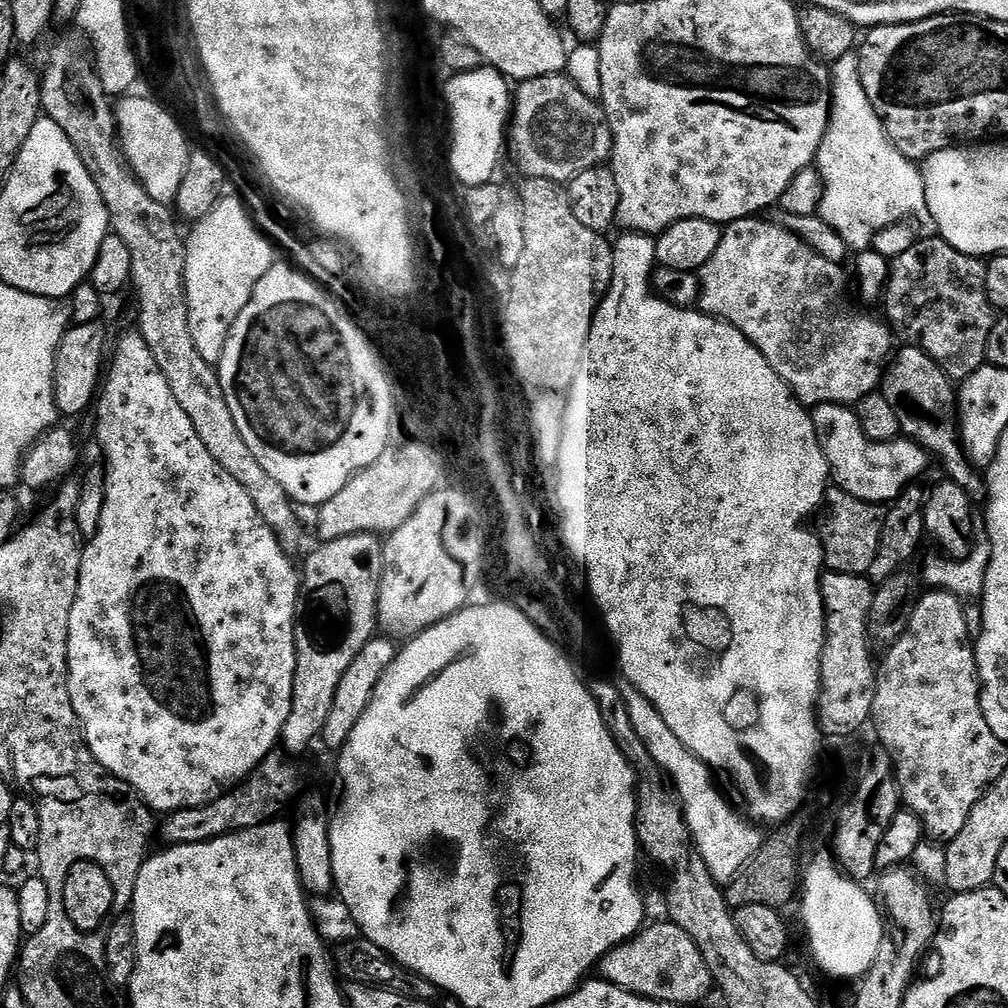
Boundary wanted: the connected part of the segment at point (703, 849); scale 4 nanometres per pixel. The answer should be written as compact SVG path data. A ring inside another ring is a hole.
M632 690L627 693L626 699L630 710L630 722L634 722L634 730L638 730L638 738L646 742L646 750L654 754L660 767L674 781L674 791L679 799L680 807L684 810L684 820L688 823L692 843L702 854L708 873L717 882L732 881L739 875L741 868L755 855L756 849L762 843L762 834L760 836L758 829L751 828L751 826L756 826L749 823L743 815L740 817L728 805L726 797L720 796L719 790L712 785L711 778L713 777L709 769L687 748L684 748L682 742L678 742L670 726L662 722L662 718L656 713L656 708L645 696ZM674 779L676 779L676 784Z

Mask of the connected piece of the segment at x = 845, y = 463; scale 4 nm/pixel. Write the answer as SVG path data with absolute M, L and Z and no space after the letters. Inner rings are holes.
M818 404L811 409L810 415L835 487L841 488L854 498L862 498L871 504L887 505L889 502L897 500L901 492L909 485L919 481L916 479L928 468L930 457L914 440L897 438L890 442L874 442L870 438L866 438L866 434L862 434L862 426L858 422L856 413L851 407L843 404Z

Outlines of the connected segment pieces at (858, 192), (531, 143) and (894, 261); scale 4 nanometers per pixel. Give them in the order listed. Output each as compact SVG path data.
M853 51L843 56L838 63L831 65L830 75L832 113L828 115L828 129L814 161L824 183L824 197L818 214L848 243L849 249L868 250L873 247L873 240L880 231L892 224L911 221L915 212L927 213L926 194L920 185L922 172L894 146L874 106L870 106L870 98L866 98L866 86L862 86L859 55Z
M567 75L525 80L514 92L506 144L510 156L533 180L573 180L582 170L607 165L612 158L612 131L608 116L597 101L590 99Z
M932 234L929 240L924 238L917 239L916 243L910 246L910 250L906 250L904 254L899 254L890 260L888 269L888 283L882 297L882 305L884 304L883 315L886 317L887 323L890 325L893 333L897 337L904 339L905 345L913 348L921 348L930 358L934 358L934 362L938 362L938 366L944 371L954 382L963 382L970 374L974 374L979 368L984 367L986 363L986 342L990 336L990 330L994 326L994 322L998 319L997 313L994 311L991 302L986 294L986 270L984 269L985 261L983 259L967 256L958 250L954 250L954 246L950 246L950 242L941 240L939 235Z

